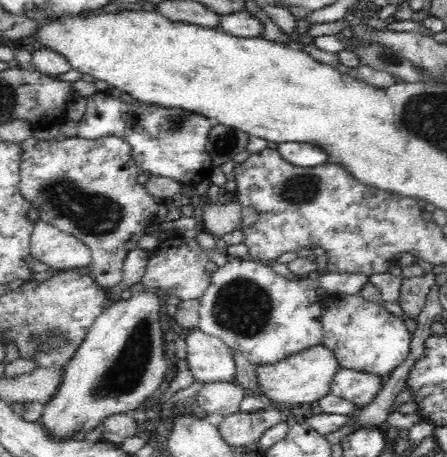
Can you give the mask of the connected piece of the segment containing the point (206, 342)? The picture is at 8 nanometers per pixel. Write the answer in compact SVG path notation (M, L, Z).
M192 329L186 338L188 368L198 382L237 382L235 351L220 338Z

